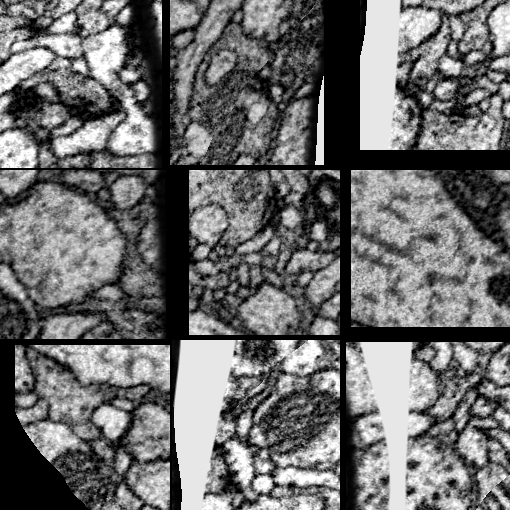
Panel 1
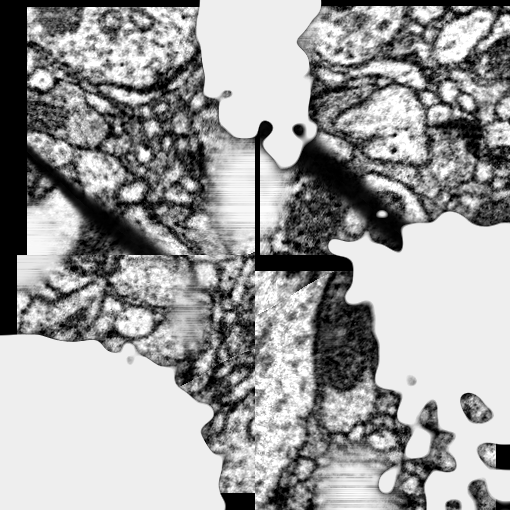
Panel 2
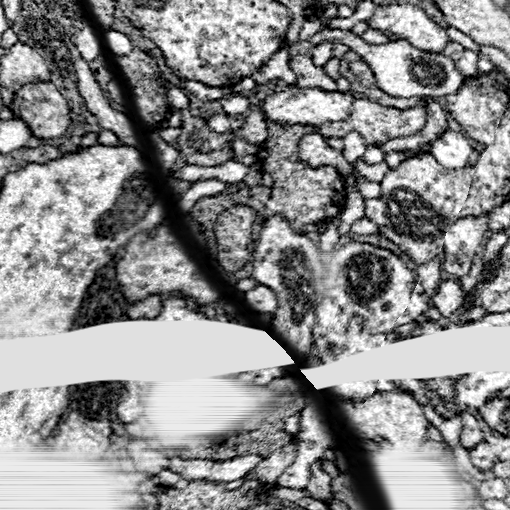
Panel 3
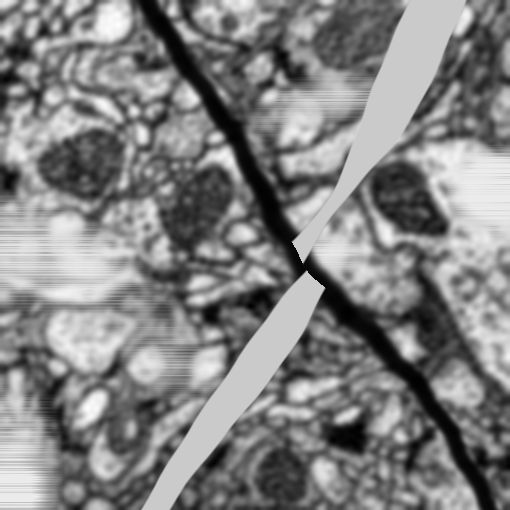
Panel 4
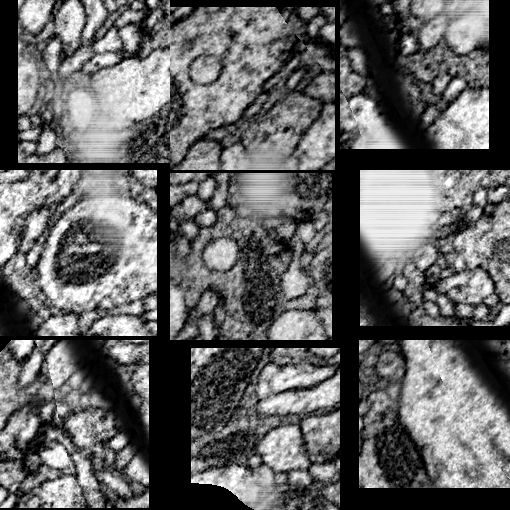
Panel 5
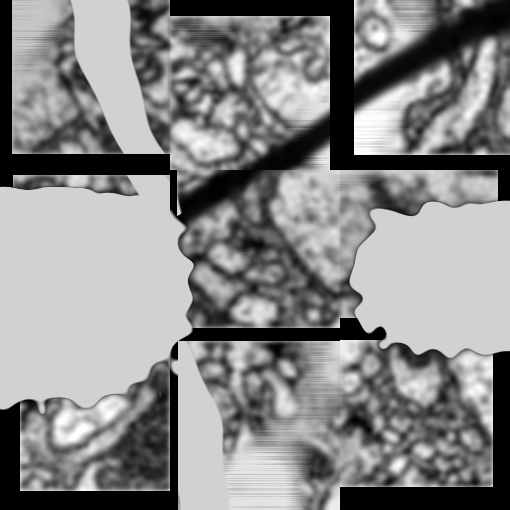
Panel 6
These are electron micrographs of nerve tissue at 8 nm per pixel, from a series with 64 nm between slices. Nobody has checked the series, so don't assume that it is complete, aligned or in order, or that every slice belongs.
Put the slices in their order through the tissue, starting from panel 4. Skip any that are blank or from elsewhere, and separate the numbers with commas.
4, 1, 3, 2, 6, 5

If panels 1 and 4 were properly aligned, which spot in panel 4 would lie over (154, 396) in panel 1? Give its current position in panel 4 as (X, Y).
(493, 142)

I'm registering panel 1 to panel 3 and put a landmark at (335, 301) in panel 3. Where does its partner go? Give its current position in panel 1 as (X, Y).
(376, 508)

